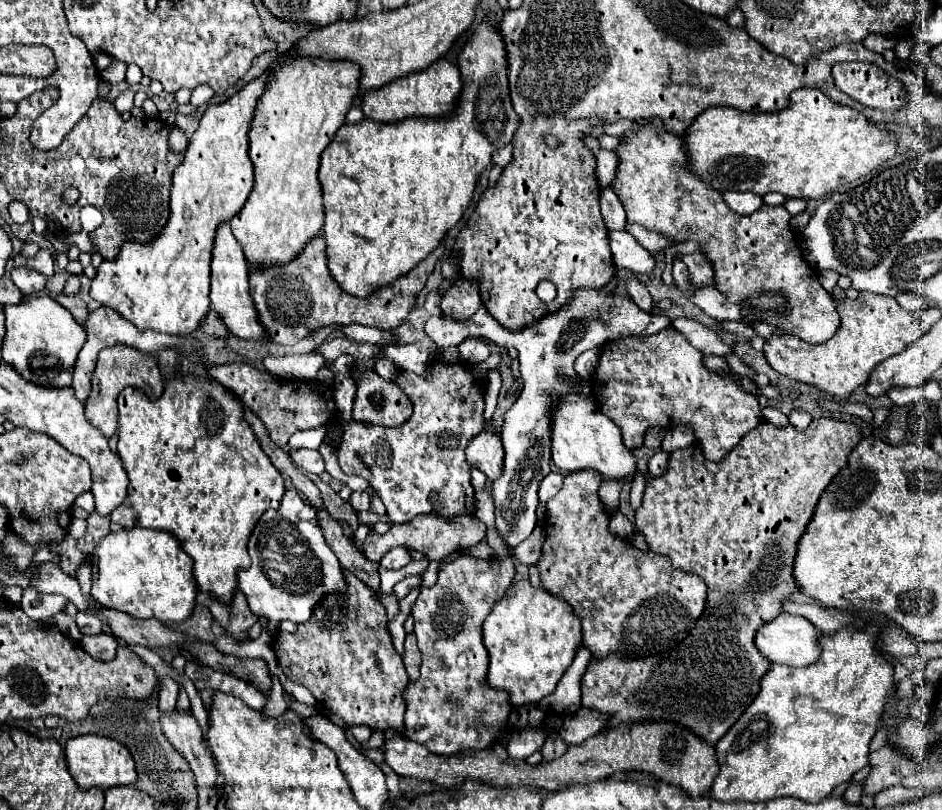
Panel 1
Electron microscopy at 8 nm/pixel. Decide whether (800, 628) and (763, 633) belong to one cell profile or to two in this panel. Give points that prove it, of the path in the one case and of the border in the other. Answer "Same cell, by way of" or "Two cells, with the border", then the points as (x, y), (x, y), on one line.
Same cell, by way of (782, 626)

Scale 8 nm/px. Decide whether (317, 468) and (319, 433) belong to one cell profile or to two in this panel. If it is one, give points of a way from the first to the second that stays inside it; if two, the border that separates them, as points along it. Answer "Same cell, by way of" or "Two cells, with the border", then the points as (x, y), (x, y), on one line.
Two cells, with the border (292, 450), (302, 448), (310, 450), (319, 450)

